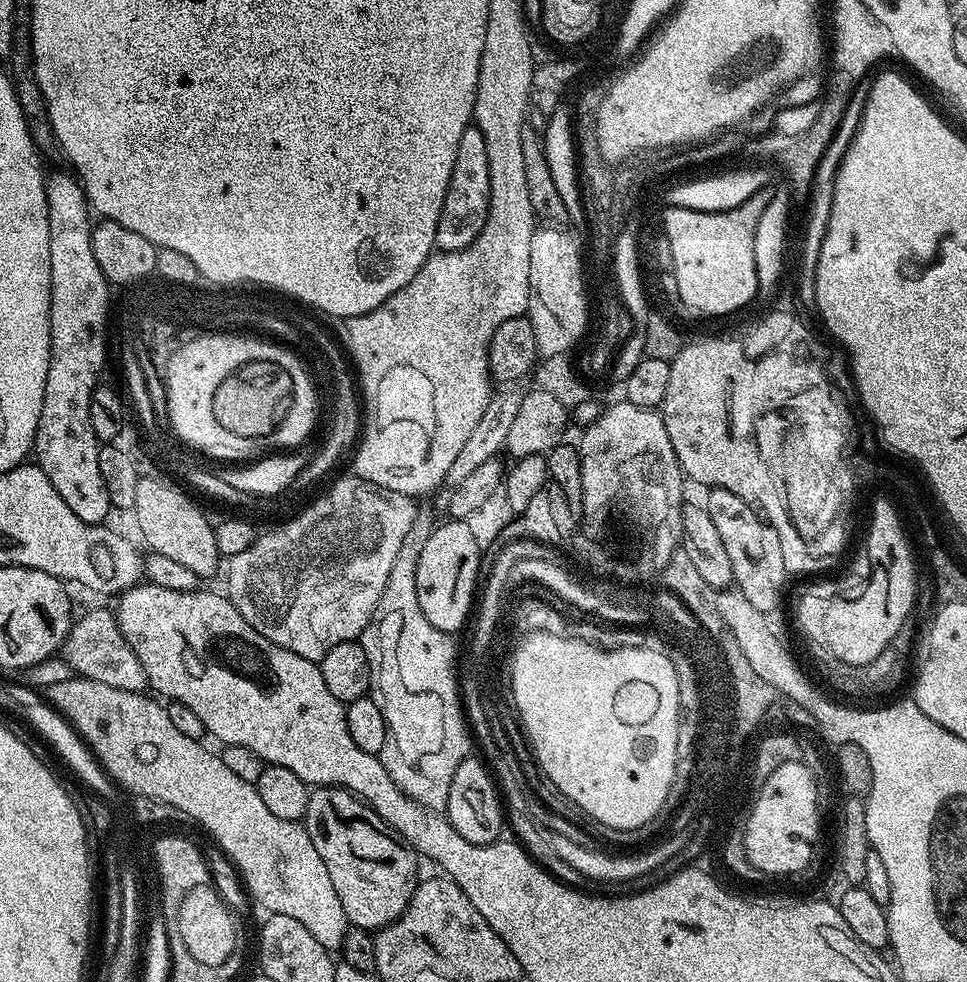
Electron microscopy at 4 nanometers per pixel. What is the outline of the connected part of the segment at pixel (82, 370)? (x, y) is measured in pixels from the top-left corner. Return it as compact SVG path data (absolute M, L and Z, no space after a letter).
M56 172L47 177L44 189L48 203L48 221L50 230L56 230L50 236L50 370L46 374L46 394L42 398L42 418L38 418L38 430L34 445L34 460L54 482L54 490L58 490L66 505L74 510L78 518L90 524L103 525L108 519L108 512L113 511L110 498L106 494L106 482L102 482L102 470L98 470L98 454L101 441L94 434L94 426L90 426L90 394L98 386L96 380L104 368L104 355L108 352L108 279L98 266L98 258L94 258L92 245L92 229L94 220L88 217L90 205L84 195L84 185L75 175L67 176L64 172Z

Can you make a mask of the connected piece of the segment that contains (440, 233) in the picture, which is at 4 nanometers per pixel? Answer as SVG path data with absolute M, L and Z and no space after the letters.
M470 126L458 142L454 170L446 190L442 214L436 231L436 248L441 252L463 252L478 238L488 217L490 198L490 162L487 161L486 138L479 129Z

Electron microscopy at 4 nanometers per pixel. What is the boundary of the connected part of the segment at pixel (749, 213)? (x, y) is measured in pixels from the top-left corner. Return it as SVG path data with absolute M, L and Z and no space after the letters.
M771 187L760 188L736 209L706 213L694 209L667 209L674 258L678 258L681 305L696 312L736 312L748 298L757 297L754 238L758 220L773 196Z

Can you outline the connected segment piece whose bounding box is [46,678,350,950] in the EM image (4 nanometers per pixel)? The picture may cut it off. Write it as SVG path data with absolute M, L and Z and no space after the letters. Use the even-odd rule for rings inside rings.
M73 678L66 682L57 682L46 688L46 700L72 726L72 731L80 736L87 748L99 761L104 772L112 768L128 768L123 780L136 780L136 788L152 790L152 799L169 804L190 804L197 825L204 825L206 831L220 843L220 848L236 863L240 876L252 896L265 908L265 913L274 916L294 918L294 922L302 922L318 942L329 950L341 947L344 936L350 929L346 910L342 910L342 902L338 902L338 894L334 894L334 882L330 882L330 873L326 871L326 862L318 858L318 850L314 850L314 842L310 842L310 834L303 823L278 818L266 810L262 798L258 798L255 784L242 782L232 771L220 761L215 751L207 752L199 739L188 738L170 722L166 707L159 699L144 692L115 689L105 683L94 682L83 678ZM120 750L134 750L138 756L138 772L136 772L136 756L116 754Z

